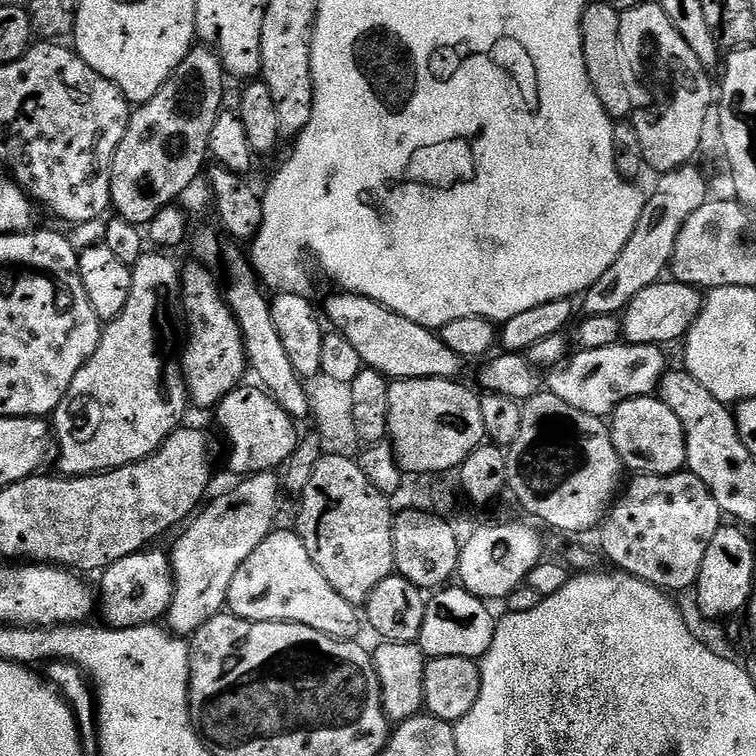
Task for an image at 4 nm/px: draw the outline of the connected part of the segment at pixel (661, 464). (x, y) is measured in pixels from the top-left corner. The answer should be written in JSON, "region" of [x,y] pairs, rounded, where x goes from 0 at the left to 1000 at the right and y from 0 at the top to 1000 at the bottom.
{"region":[[[866,522],[845,524],[823,532],[807,552],[810,583],[820,602],[821,615],[836,627],[885,630],[909,615],[907,579],[897,548]]]}

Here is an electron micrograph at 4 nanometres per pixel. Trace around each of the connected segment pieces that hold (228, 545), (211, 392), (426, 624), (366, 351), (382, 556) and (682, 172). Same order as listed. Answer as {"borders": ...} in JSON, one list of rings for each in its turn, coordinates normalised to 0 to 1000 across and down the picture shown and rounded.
{"borders":[[[[343,624],[321,631],[313,640],[317,642],[308,648],[307,661],[302,656],[291,656],[280,668],[276,665],[237,705],[239,709],[234,712],[233,721],[225,725],[233,780],[220,825],[239,844],[258,841],[269,825],[278,823],[278,817],[298,808],[304,770],[310,770],[315,749],[320,749],[320,743],[325,743],[325,738],[331,738],[331,733],[336,733],[336,728],[341,728],[362,701],[364,693],[360,692],[365,688],[365,665],[373,657],[372,631],[365,624]]],[[[263,347],[245,353],[241,360],[241,418],[249,427],[249,451],[241,455],[241,485],[243,488],[243,508],[249,513],[249,526],[255,536],[265,540],[284,541],[304,516],[319,512],[317,503],[329,491],[328,474],[323,462],[323,443],[304,410],[294,376],[280,366],[282,356]]],[[[589,775],[575,784],[577,790],[566,794],[563,817],[558,823],[556,858],[562,869],[570,870],[622,870],[634,874],[648,860],[648,849],[653,849],[657,816],[644,798],[634,794],[607,775]]],[[[444,389],[426,402],[426,413],[433,427],[443,438],[451,439],[474,463],[474,474],[479,474],[483,487],[500,489],[515,504],[554,503],[577,505],[603,503],[607,492],[616,481],[615,472],[601,468],[595,458],[573,435],[553,431],[553,426],[542,426],[542,421],[532,421],[517,413],[511,405],[495,399],[483,392],[470,389]]],[[[426,604],[421,616],[415,616],[415,628],[402,652],[394,657],[397,667],[397,684],[390,697],[394,708],[405,722],[415,749],[426,754],[426,765],[458,791],[468,802],[485,800],[489,786],[513,762],[520,761],[524,745],[521,743],[521,701],[519,684],[521,676],[515,667],[515,657],[503,652],[489,632],[480,626],[475,612],[463,604]]],[[[919,216],[905,217],[890,228],[880,228],[872,234],[868,250],[853,263],[849,288],[844,288],[844,299],[839,310],[833,310],[833,320],[817,336],[812,352],[786,373],[778,385],[771,388],[772,418],[824,414],[831,402],[854,378],[874,374],[877,360],[885,358],[892,336],[892,325],[897,320],[897,310],[902,310],[902,299],[907,299],[907,288],[923,278],[939,263],[937,254],[937,233]]]]}

